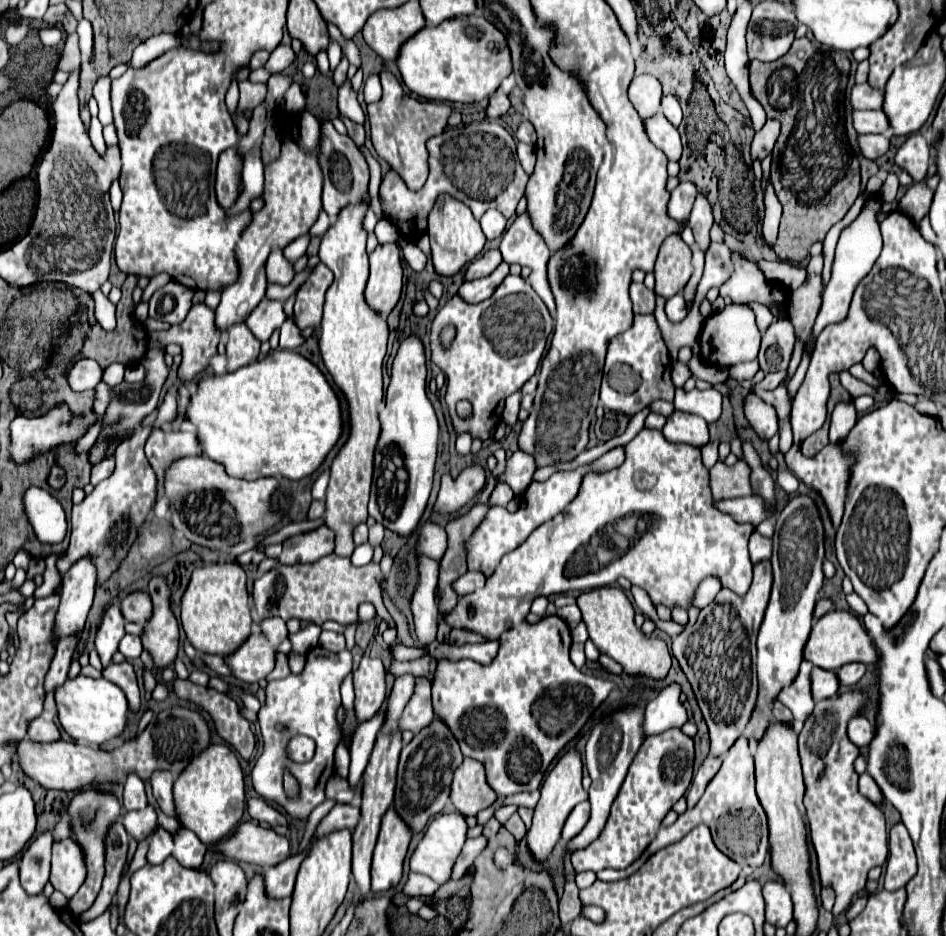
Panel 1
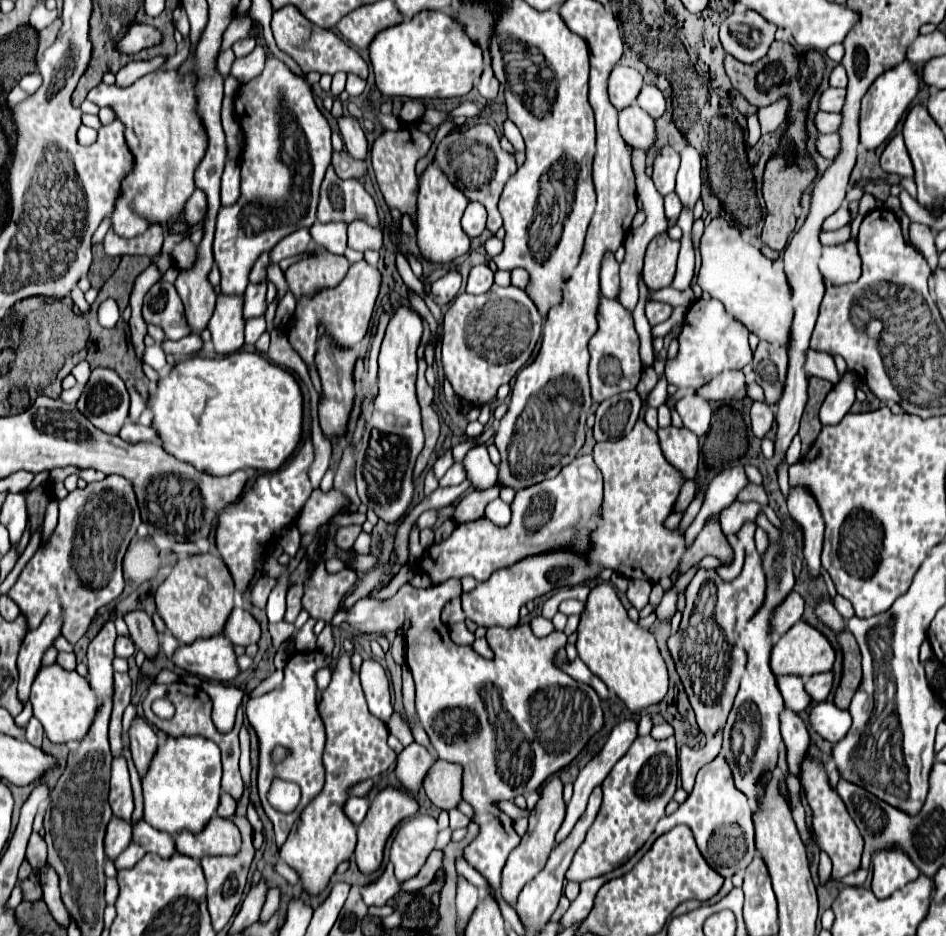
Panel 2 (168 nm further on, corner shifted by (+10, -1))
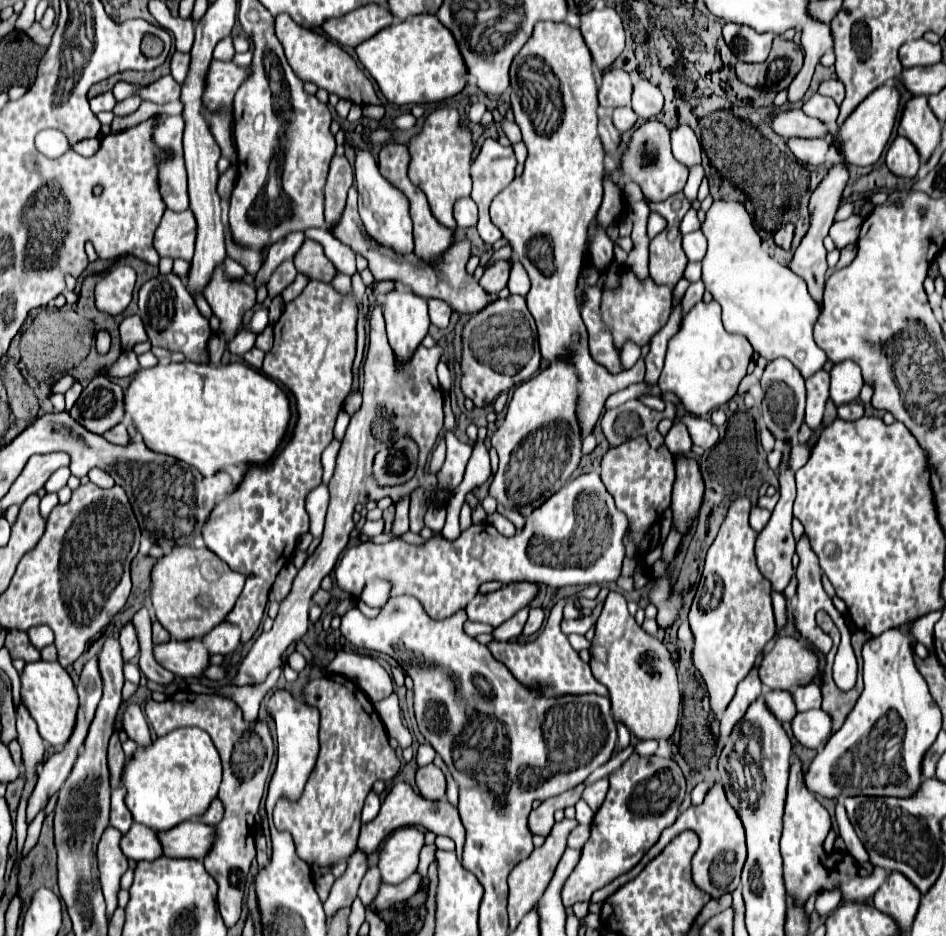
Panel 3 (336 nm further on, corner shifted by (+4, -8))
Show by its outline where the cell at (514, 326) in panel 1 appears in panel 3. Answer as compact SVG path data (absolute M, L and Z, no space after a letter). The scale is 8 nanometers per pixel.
M508 296L506 300L496 300L486 310L472 316L464 326L462 392L478 408L492 404L492 400L500 392L526 382L538 368L540 348L536 324L522 296Z

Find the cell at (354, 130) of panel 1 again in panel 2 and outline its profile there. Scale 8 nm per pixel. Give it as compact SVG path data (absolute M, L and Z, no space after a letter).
M348 151L334 153L332 155L332 163L334 163L334 169L336 169L338 177L342 177L342 179L362 177L366 173L366 163L364 161L356 161Z

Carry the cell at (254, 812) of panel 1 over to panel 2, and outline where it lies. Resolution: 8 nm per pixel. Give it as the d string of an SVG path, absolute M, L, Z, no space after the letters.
M222 793L222 797L220 797L220 807L218 807L216 813L218 813L220 817L230 819L230 817L236 813L236 801L234 801L228 793Z

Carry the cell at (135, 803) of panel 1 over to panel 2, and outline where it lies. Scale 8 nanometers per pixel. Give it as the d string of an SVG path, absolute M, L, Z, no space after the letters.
M124 755L114 757L112 761L112 781L110 781L110 807L116 817L130 821L134 811L132 787L130 787L130 773Z

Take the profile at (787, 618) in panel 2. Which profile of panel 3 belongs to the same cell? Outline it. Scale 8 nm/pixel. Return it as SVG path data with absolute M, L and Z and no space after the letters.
M772 592L772 608L774 608L776 624L778 624L778 630L780 630L786 624L786 600L780 592Z

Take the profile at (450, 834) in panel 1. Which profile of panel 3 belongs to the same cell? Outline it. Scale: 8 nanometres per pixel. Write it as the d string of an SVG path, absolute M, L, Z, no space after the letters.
M408 826L392 832L378 852L380 880L386 884L400 884L414 874L422 846L424 834L416 828Z

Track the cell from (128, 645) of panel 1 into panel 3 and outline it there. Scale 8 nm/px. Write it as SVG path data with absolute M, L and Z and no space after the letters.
M128 622L122 630L120 630L120 646L122 646L122 656L126 662L130 662L132 658L138 656L140 652L140 644L138 644L138 634L132 622Z

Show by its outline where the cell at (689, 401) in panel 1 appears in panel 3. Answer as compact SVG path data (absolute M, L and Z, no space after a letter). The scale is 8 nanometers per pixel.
M686 414L682 418L682 422L688 424L688 430L690 430L690 436L692 436L694 444L702 446L704 450L712 448L718 442L718 438L720 438L718 428L708 418L696 418L696 416Z

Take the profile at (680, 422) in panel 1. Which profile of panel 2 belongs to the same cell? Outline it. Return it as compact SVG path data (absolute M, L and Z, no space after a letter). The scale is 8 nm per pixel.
M666 427L658 429L660 447L664 457L686 477L692 479L696 475L698 459L700 459L700 447L698 437L684 427Z

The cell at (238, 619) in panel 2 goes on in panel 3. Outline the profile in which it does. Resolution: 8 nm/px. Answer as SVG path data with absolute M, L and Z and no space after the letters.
M222 622L214 630L210 630L206 636L202 636L202 642L212 654L222 654L222 656L232 654L240 644L238 628L228 622Z

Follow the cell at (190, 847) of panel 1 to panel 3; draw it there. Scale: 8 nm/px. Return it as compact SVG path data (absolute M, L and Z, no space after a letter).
M132 824L132 828L122 836L120 848L128 860L136 860L136 862L156 860L158 856L162 856L162 846L156 834L144 824Z

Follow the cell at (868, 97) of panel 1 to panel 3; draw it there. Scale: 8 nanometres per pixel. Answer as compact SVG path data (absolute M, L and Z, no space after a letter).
M814 94L810 100L806 100L802 104L802 112L810 118L818 118L820 122L824 122L828 126L832 126L838 118L838 106L834 104L834 100L820 96L820 94Z

